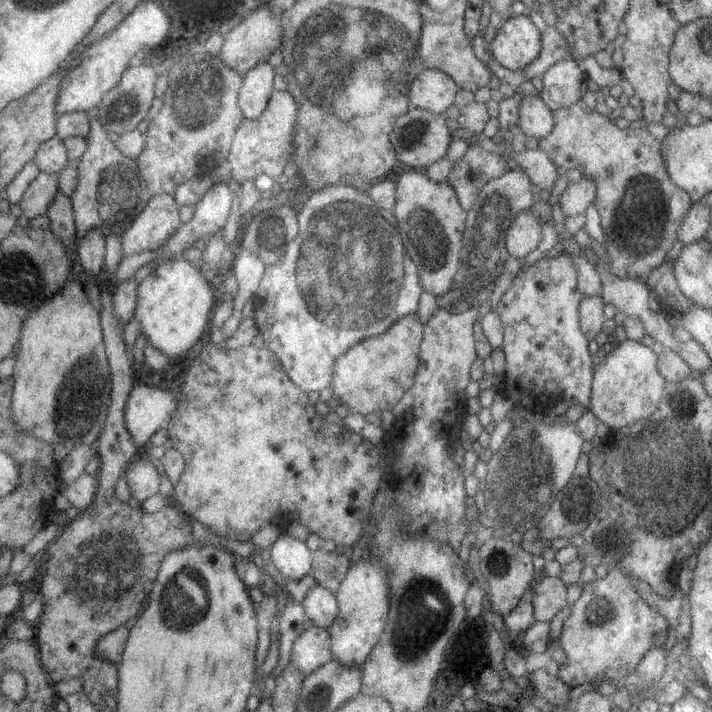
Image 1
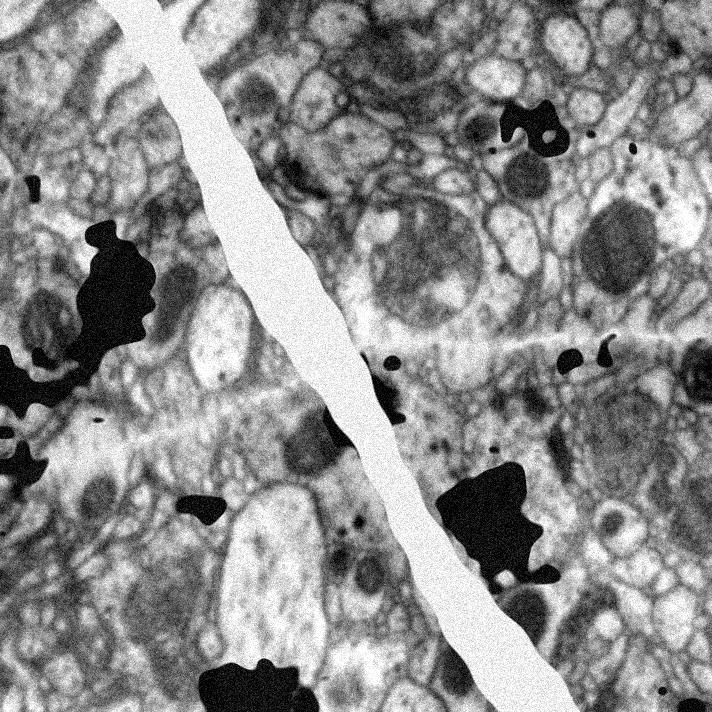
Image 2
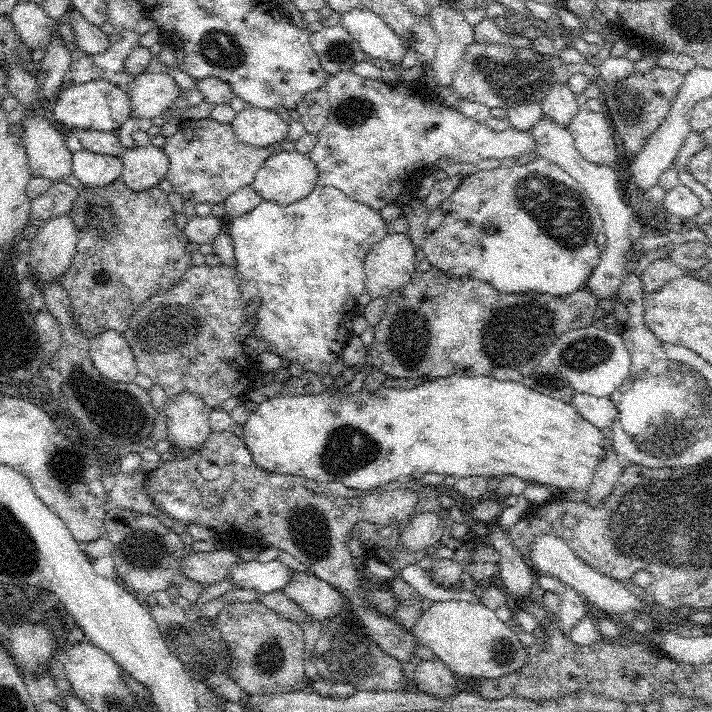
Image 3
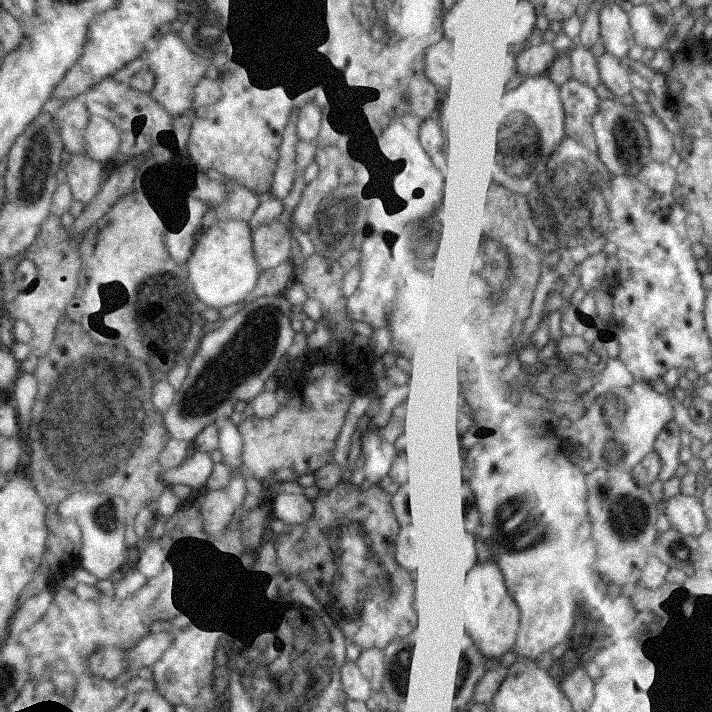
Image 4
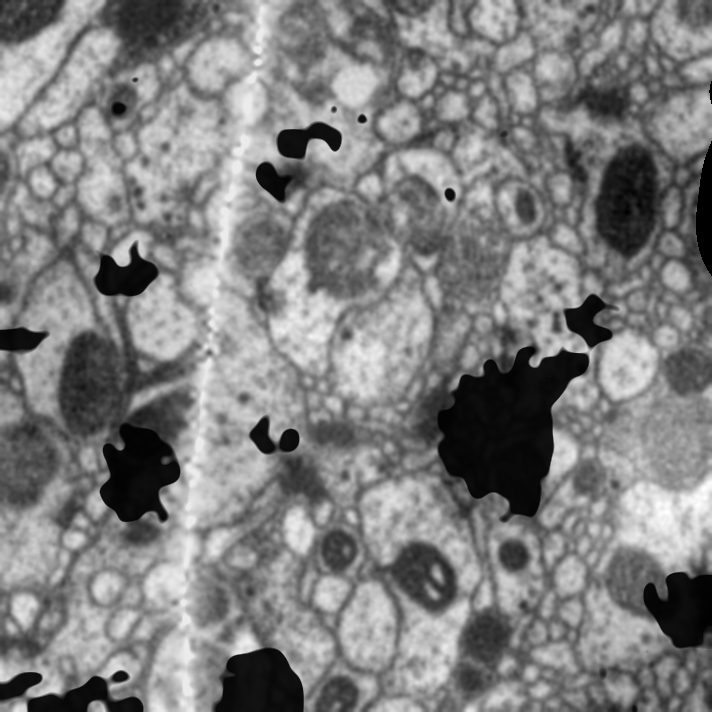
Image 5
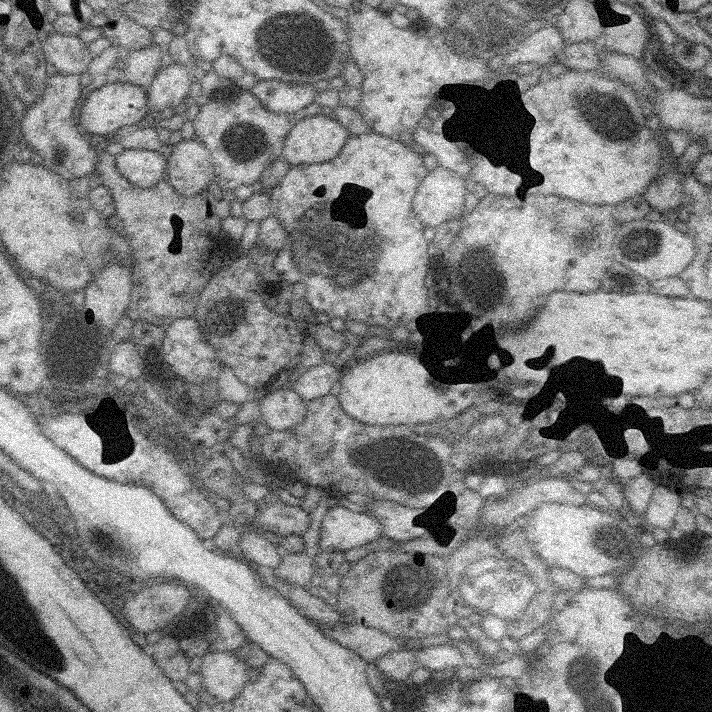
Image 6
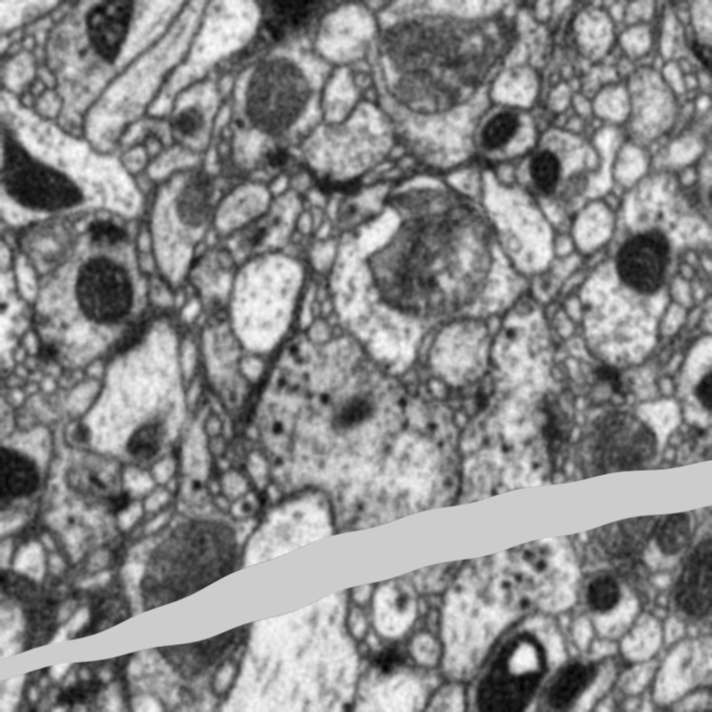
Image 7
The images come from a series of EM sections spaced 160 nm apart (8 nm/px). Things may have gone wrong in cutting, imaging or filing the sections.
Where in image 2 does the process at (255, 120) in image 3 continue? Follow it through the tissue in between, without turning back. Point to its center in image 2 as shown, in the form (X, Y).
(567, 217)

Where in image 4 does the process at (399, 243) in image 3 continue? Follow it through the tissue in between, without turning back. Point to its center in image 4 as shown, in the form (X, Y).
(475, 290)

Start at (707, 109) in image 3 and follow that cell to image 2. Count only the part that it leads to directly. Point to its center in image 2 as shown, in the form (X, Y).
(673, 614)

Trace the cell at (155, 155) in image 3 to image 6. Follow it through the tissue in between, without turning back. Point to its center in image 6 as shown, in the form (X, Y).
(189, 169)

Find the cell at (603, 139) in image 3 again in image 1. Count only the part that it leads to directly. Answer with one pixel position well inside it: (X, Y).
(549, 592)

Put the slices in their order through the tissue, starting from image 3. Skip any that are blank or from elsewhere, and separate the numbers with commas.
3, 6, 2, 7, 1, 5, 4

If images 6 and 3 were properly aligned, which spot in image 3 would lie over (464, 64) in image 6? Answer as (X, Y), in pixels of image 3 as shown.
(439, 140)

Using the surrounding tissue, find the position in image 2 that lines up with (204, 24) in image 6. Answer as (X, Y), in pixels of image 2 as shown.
(647, 150)

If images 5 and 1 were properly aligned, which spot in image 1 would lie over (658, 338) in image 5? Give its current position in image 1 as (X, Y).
(653, 367)

